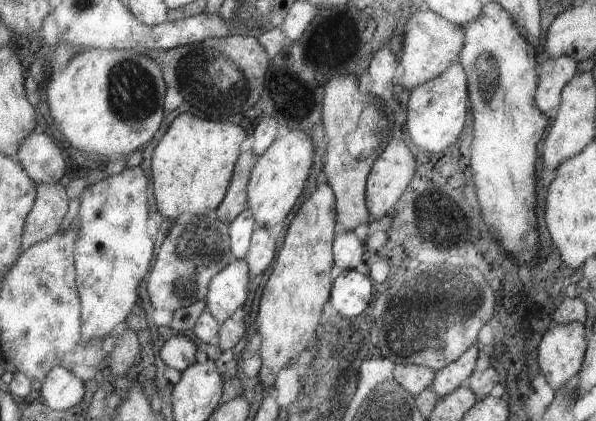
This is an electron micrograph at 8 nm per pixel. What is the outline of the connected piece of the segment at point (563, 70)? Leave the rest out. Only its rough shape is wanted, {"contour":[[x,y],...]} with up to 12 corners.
{"contour":[[572,58],[544,60],[534,102],[544,114],[562,102],[572,82]]}

